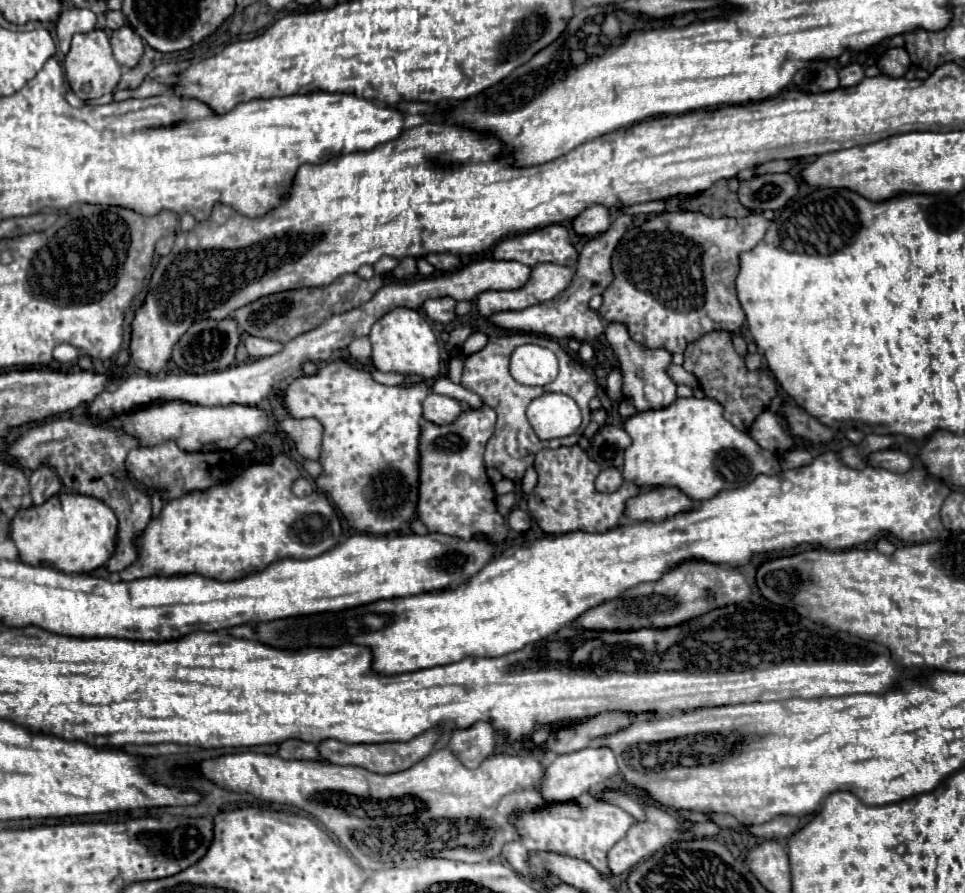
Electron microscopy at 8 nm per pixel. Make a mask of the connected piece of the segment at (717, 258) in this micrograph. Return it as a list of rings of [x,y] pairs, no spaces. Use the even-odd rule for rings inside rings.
[[[674,211],[674,213],[658,213],[658,215],[654,215],[652,219],[648,219],[648,221],[642,223],[640,227],[632,227],[632,229],[622,237],[622,241],[618,243],[618,247],[616,247],[616,251],[614,251],[614,255],[612,255],[612,271],[614,271],[616,279],[614,279],[614,283],[602,293],[604,303],[602,303],[602,307],[598,309],[598,313],[602,315],[602,311],[604,311],[604,319],[606,319],[608,323],[612,323],[612,321],[624,323],[624,325],[628,327],[628,331],[630,331],[630,337],[632,337],[636,343],[640,343],[640,345],[644,345],[644,347],[648,347],[648,349],[666,349],[666,351],[670,351],[670,353],[684,353],[684,349],[686,349],[688,343],[692,343],[694,339],[700,339],[702,335],[706,335],[706,333],[710,333],[710,331],[718,331],[718,329],[728,331],[728,333],[738,331],[738,329],[742,327],[742,323],[744,323],[744,311],[742,311],[742,307],[740,307],[740,303],[738,303],[738,299],[736,299],[736,289],[734,289],[734,281],[736,281],[736,275],[738,275],[738,255],[740,255],[742,251],[746,251],[746,249],[756,247],[756,245],[764,239],[768,225],[770,225],[770,221],[768,221],[764,215],[760,215],[760,213],[754,213],[754,215],[744,217],[744,219],[736,219],[736,217],[716,217],[716,219],[712,219],[712,217],[708,217],[708,215],[692,213],[692,211]]]

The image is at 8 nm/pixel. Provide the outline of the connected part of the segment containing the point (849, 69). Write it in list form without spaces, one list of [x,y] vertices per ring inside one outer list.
[[[852,63],[852,65],[846,65],[840,69],[840,85],[842,87],[852,87],[856,83],[860,83],[864,79],[864,71],[858,63]]]

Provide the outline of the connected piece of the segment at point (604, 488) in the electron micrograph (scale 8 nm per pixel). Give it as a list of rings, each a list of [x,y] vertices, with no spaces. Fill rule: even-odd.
[[[608,467],[608,469],[602,469],[600,475],[596,477],[596,489],[602,491],[602,493],[612,493],[616,491],[620,485],[622,485],[622,475],[616,467]]]

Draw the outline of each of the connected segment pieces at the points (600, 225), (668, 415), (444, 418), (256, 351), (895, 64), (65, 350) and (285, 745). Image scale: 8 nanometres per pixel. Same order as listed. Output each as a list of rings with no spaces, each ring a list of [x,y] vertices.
[[[592,205],[572,221],[572,229],[578,235],[600,235],[610,227],[610,217],[612,213],[608,207]]]
[[[708,397],[676,399],[668,407],[650,409],[650,411],[628,417],[624,423],[624,429],[632,437],[632,445],[624,453],[622,475],[626,481],[634,481],[642,489],[674,485],[682,489],[690,499],[706,501],[706,499],[712,499],[712,495],[718,495],[720,491],[738,489],[738,487],[748,485],[760,473],[778,475],[782,471],[774,453],[760,449],[758,443],[748,433],[738,431],[732,423],[724,419],[724,409],[720,403],[716,403],[716,399],[708,399]]]
[[[430,393],[424,399],[422,407],[424,407],[424,419],[436,425],[448,425],[462,413],[460,401],[446,395],[436,395],[436,393]]]
[[[246,337],[246,350],[250,353],[250,357],[267,357],[280,351],[282,345],[280,343],[274,343],[270,339],[260,338],[260,337]]]
[[[888,49],[878,61],[878,67],[888,77],[904,77],[910,67],[910,57],[904,49]]]
[[[58,345],[56,349],[54,349],[54,359],[58,361],[58,363],[72,363],[74,359],[78,357],[78,351],[74,349],[74,347],[70,347],[70,345]]]
[[[286,739],[278,745],[278,755],[284,759],[322,759],[316,745],[300,741],[300,739]]]

